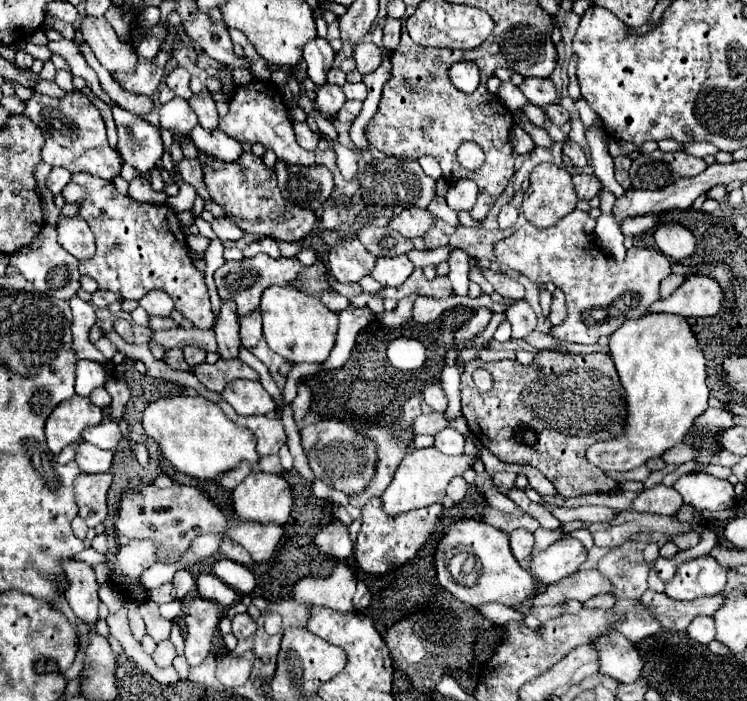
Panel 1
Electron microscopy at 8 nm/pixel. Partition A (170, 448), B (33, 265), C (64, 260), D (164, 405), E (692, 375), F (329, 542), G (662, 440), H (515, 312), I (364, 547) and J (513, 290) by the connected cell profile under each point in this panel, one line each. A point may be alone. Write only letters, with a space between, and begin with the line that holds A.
A D
B C
E G
F
H
I
J

